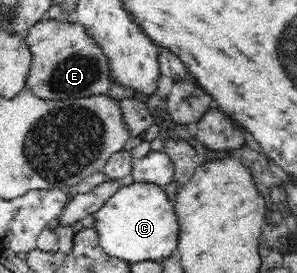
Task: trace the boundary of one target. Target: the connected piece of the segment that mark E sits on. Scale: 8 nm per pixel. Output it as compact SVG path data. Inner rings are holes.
M44 18L30 27L23 41L31 55L25 89L35 97L57 101L105 95L110 91L114 81L109 77L109 62L100 45L88 36L80 24L63 22L60 18Z

